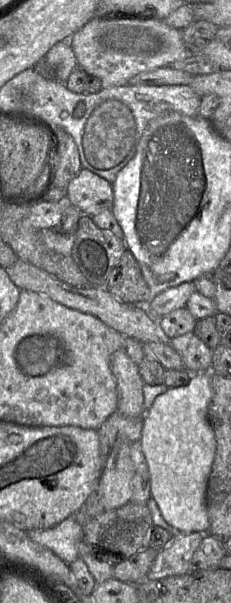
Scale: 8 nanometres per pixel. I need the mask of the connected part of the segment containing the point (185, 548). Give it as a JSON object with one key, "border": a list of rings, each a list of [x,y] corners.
{"border":[[[192,532],[174,536],[171,545],[157,552],[145,580],[157,580],[190,572],[190,561],[204,534]]]}

